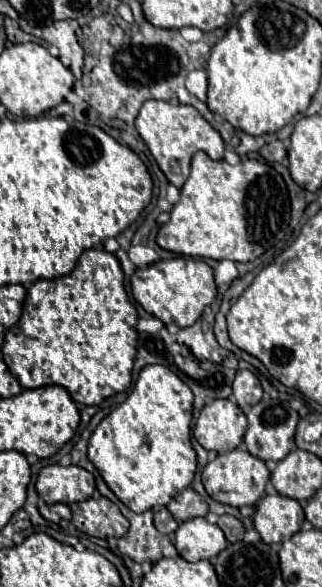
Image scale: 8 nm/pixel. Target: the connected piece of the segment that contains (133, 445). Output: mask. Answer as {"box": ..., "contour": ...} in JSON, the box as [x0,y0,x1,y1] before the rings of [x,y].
{"box":[89,366,197,512],"contour":[[[145,366],[127,400],[101,420],[89,438],[89,460],[95,464],[113,494],[133,512],[165,506],[187,488],[197,472],[197,454],[191,444],[193,392],[165,366]]]}

